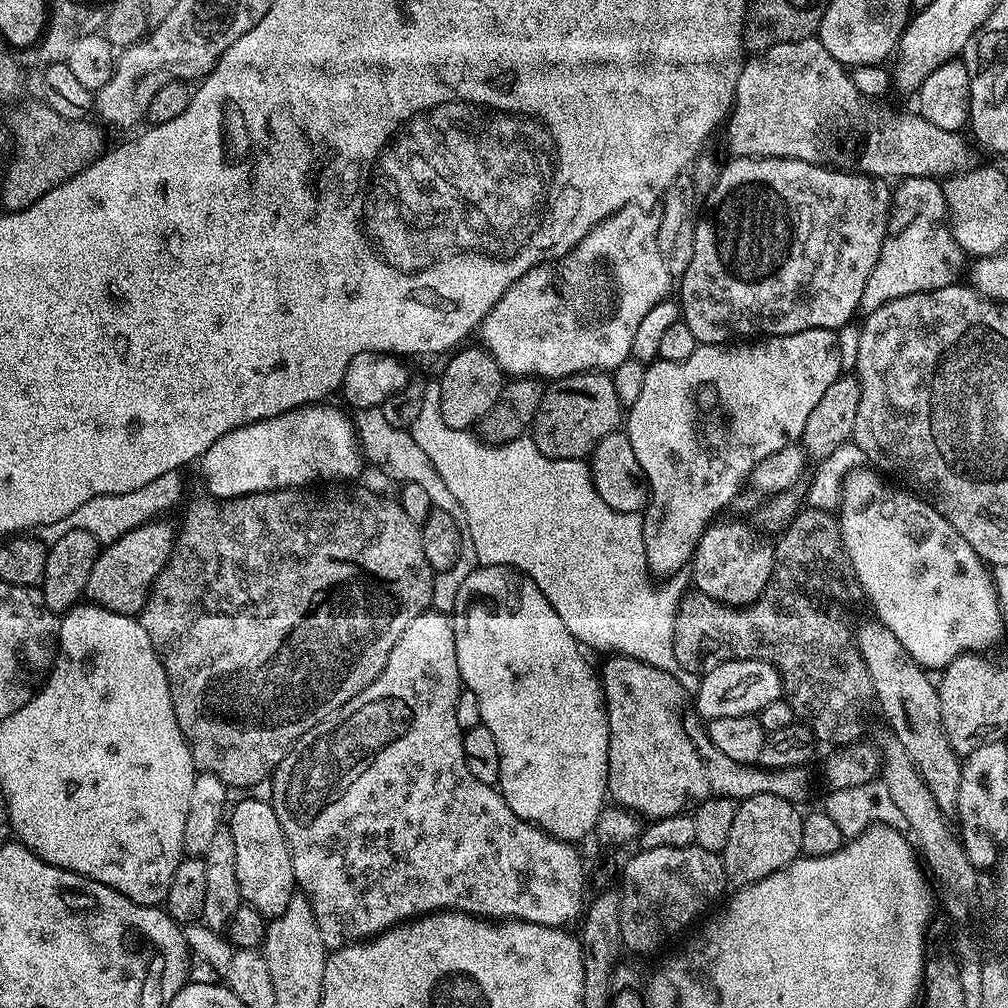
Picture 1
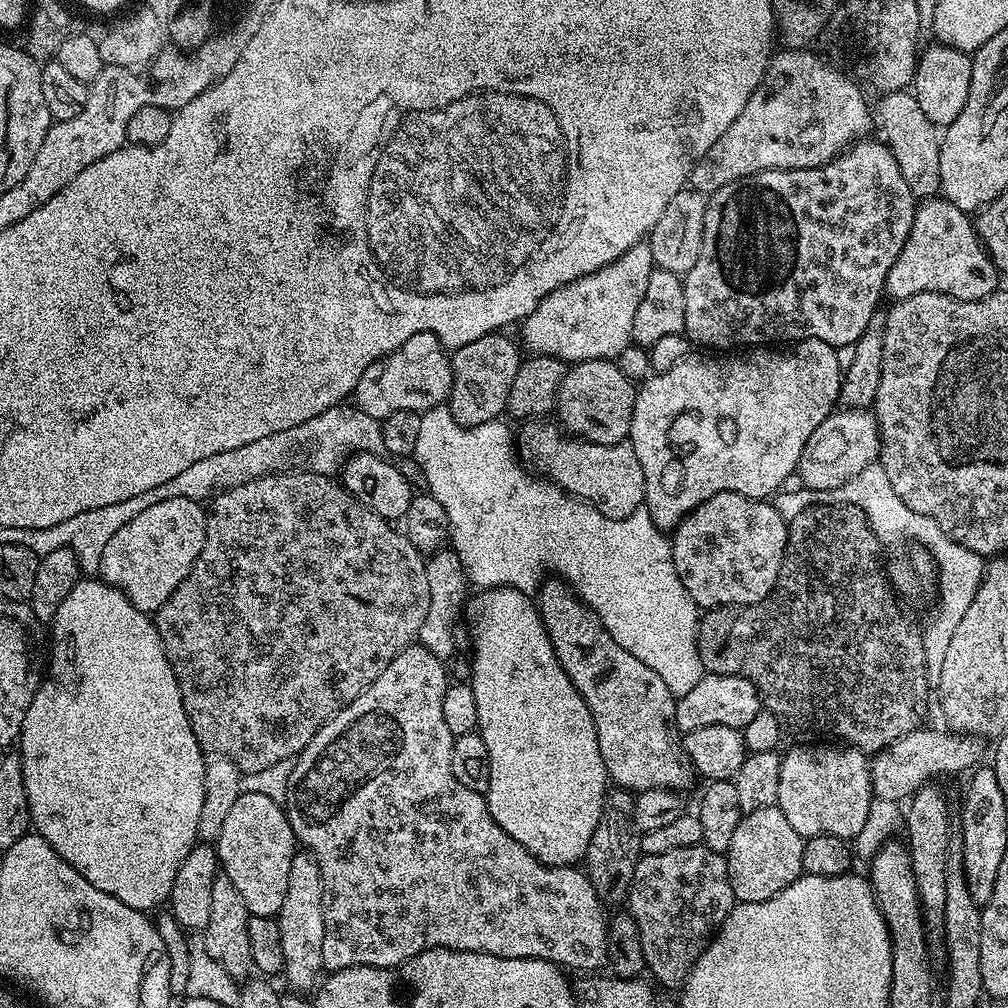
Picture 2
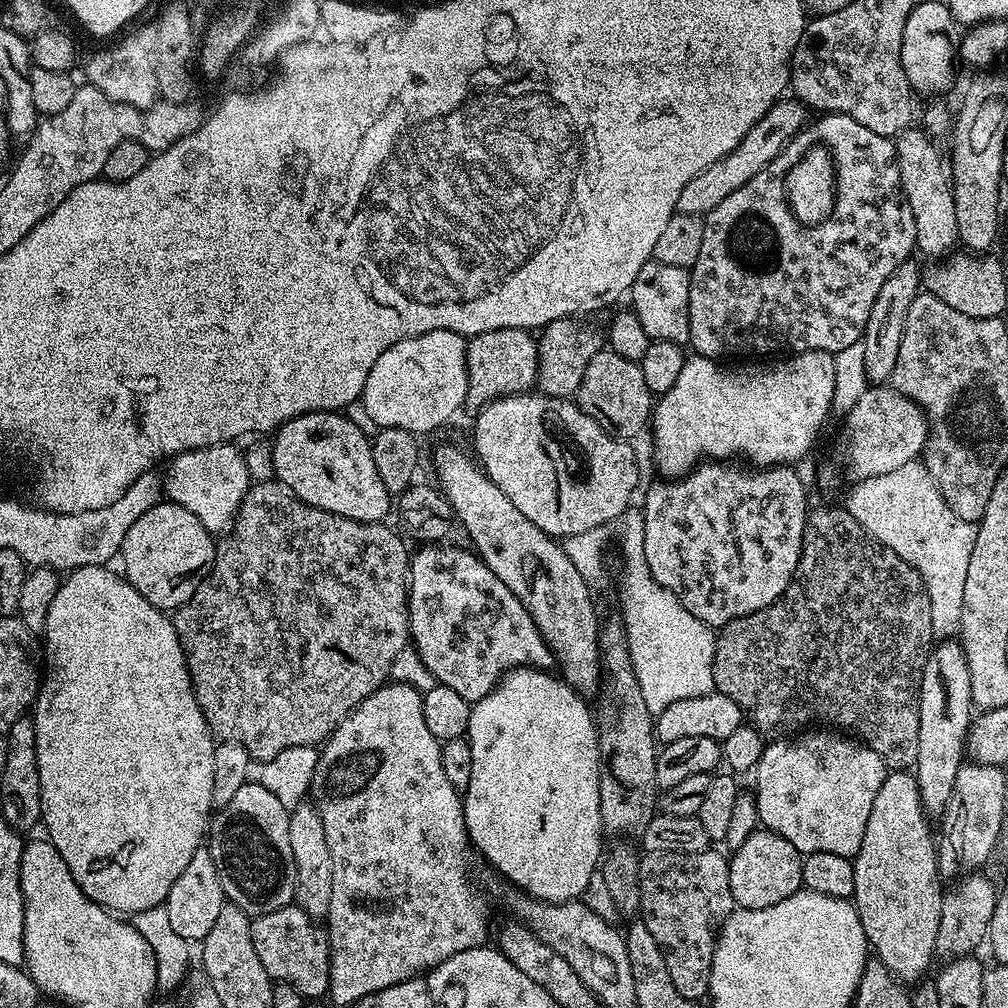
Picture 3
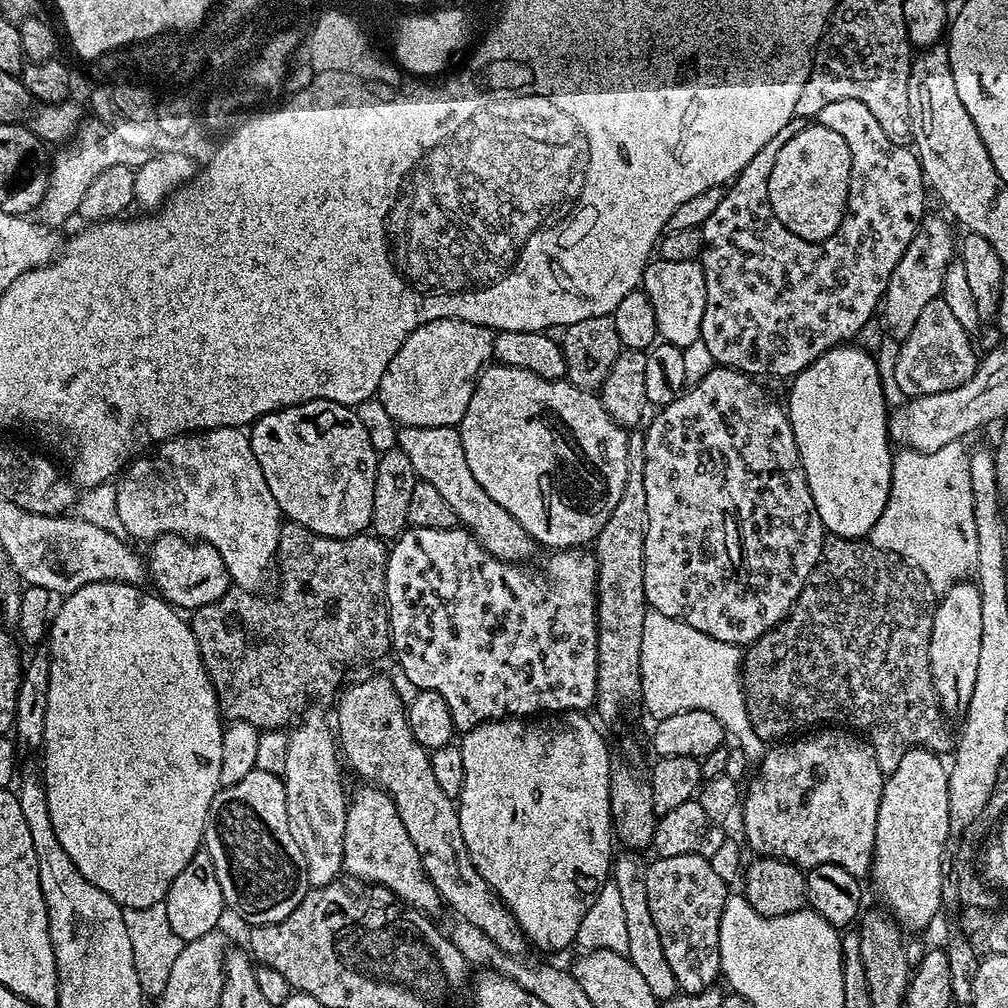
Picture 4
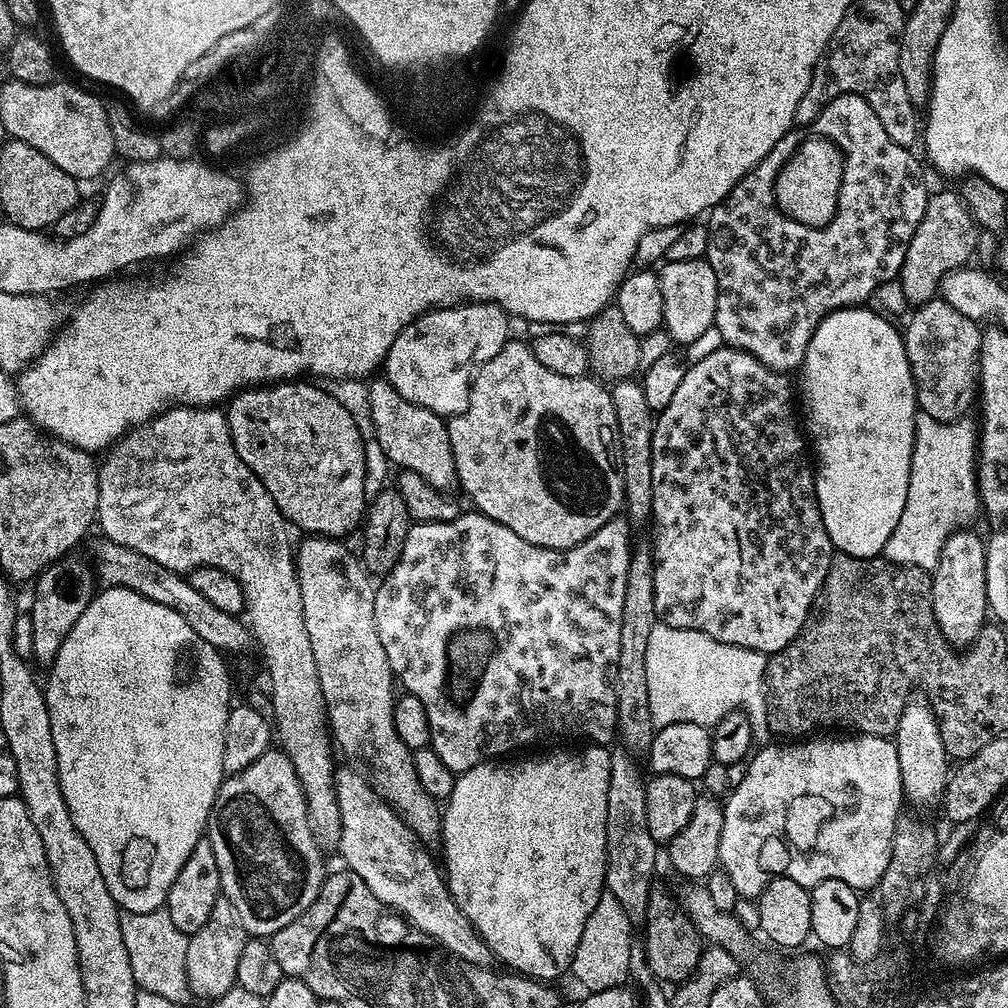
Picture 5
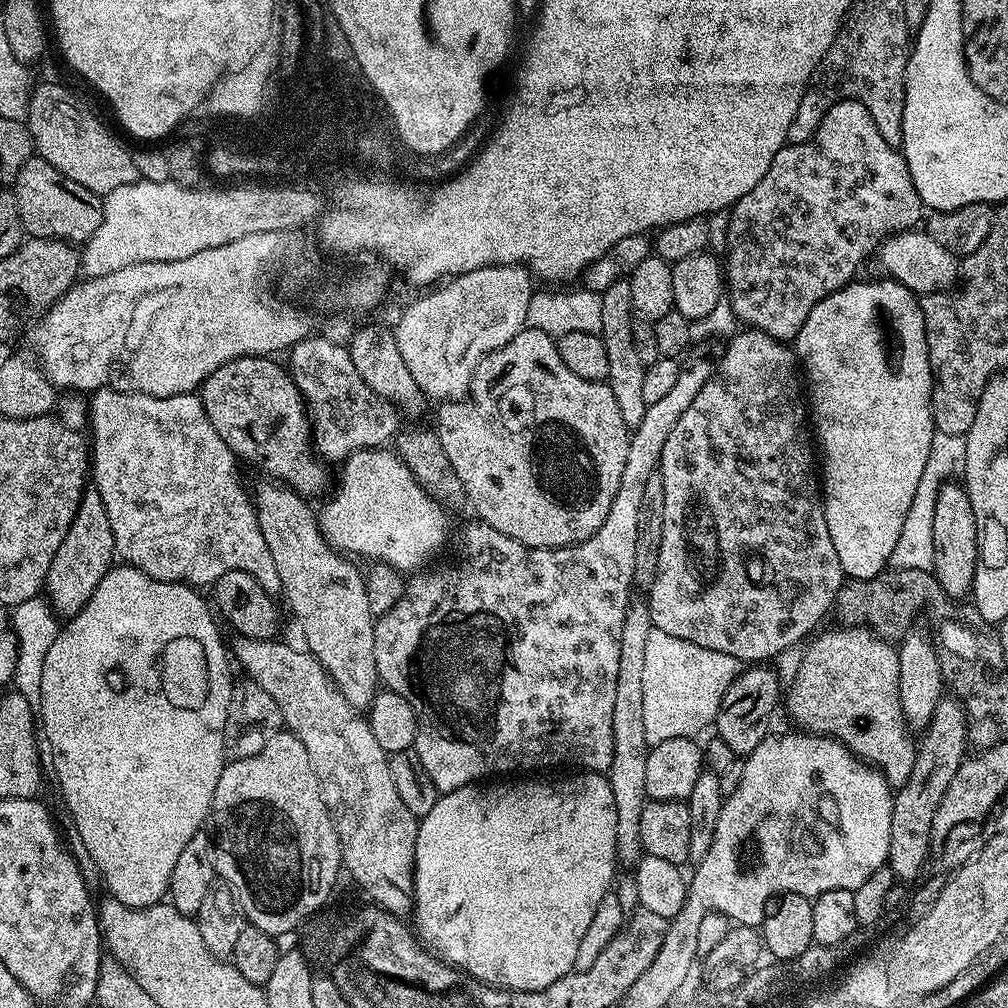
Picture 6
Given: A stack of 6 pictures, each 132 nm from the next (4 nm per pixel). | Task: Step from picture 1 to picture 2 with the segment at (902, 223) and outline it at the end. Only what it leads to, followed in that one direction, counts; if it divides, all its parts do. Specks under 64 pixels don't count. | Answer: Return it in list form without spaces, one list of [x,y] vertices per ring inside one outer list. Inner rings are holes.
[[[927,198],[917,203],[906,242],[886,274],[884,291],[892,302],[923,292],[937,292],[959,300],[981,300],[997,291],[996,276],[996,263],[980,243],[973,217],[948,200]]]

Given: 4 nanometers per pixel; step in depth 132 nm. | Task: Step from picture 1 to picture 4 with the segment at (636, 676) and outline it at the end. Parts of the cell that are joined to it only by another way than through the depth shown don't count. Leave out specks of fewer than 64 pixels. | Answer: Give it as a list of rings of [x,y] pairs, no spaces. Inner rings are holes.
[[[401,427],[399,431],[398,447],[406,454],[406,458],[410,458],[410,463],[414,465],[417,477],[430,482],[430,486],[434,486],[434,490],[438,490],[438,494],[442,494],[442,498],[449,504],[450,510],[454,510],[457,521],[471,532],[472,537],[490,555],[499,560],[504,560],[507,564],[523,565],[524,560],[530,559],[538,551],[536,541],[532,539],[530,534],[526,534],[526,530],[522,530],[522,526],[518,524],[518,518],[514,518],[506,510],[502,510],[502,506],[498,506],[498,502],[494,502],[494,498],[490,498],[490,494],[486,494],[486,490],[482,490],[482,486],[478,486],[478,482],[474,479],[474,474],[470,471],[470,466],[466,462],[466,450],[462,450],[462,438],[455,427]]]

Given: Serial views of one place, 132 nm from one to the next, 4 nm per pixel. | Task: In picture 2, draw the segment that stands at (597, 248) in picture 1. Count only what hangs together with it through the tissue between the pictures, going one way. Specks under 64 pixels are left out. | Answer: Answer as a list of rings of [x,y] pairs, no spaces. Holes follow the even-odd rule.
[[[641,242],[596,272],[587,272],[569,284],[560,285],[524,317],[523,347],[528,347],[529,353],[557,356],[565,362],[610,360],[619,356],[623,348],[633,343],[634,314],[642,294],[646,294],[646,286],[650,286],[653,271],[652,250],[648,243]]]

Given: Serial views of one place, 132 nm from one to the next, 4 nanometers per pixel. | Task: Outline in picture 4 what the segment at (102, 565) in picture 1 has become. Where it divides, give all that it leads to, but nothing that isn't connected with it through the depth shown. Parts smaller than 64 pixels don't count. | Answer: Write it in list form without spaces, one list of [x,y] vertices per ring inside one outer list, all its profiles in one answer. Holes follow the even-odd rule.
[[[165,532],[151,541],[149,552],[146,552],[146,572],[150,577],[151,587],[160,599],[167,600],[177,610],[195,610],[210,602],[218,602],[228,593],[230,577],[222,562],[222,554],[214,546],[197,542],[187,536],[176,536]]]

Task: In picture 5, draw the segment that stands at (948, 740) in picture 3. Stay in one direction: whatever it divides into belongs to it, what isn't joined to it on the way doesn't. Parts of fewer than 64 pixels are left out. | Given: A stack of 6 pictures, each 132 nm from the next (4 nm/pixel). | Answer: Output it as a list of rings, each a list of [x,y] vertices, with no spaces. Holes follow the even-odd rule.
[[[961,530],[950,534],[946,538],[946,544],[942,546],[942,552],[936,563],[936,567],[931,569],[932,578],[932,609],[934,618],[940,627],[940,633],[947,638],[948,643],[953,646],[975,645],[976,637],[981,635],[984,619],[989,619],[988,595],[986,594],[986,550],[984,549],[986,540],[973,530]]]

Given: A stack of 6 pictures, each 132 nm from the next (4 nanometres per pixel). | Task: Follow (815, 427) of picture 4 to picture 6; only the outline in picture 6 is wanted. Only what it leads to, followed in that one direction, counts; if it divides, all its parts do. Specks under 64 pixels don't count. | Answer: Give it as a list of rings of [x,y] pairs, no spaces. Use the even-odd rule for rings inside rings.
[[[883,279],[876,280],[873,284],[853,282],[844,288],[839,288],[834,294],[822,298],[822,302],[818,302],[814,306],[814,310],[810,310],[810,318],[806,318],[802,330],[794,341],[794,352],[798,357],[799,367],[806,377],[806,392],[810,397],[810,424],[814,429],[814,440],[818,445],[819,455],[820,452],[824,455],[824,464],[822,460],[822,503],[826,526],[830,530],[834,550],[838,550],[838,562],[842,566],[844,575],[853,580],[869,580],[888,568],[890,550],[894,550],[894,542],[898,542],[898,534],[902,530],[902,522],[906,522],[906,510],[910,510],[910,502],[914,502],[914,490],[918,490],[918,478],[922,478],[922,470],[926,470],[930,442],[936,433],[936,423],[932,420],[934,377],[926,346],[924,315],[920,313],[917,297],[911,290],[899,284],[897,280]]]

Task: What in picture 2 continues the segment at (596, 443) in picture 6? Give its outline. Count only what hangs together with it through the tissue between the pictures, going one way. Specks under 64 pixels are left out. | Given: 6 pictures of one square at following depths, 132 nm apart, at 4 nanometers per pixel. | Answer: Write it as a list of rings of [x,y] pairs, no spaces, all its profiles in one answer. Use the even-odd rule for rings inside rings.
[[[548,422],[525,423],[520,436],[518,432],[518,448],[529,465],[537,464],[539,471],[553,484],[560,485],[578,500],[593,504],[606,518],[621,520],[641,508],[644,475],[642,462],[638,462],[638,454],[634,454],[631,443],[591,444],[589,440],[565,434],[555,423],[544,423]]]

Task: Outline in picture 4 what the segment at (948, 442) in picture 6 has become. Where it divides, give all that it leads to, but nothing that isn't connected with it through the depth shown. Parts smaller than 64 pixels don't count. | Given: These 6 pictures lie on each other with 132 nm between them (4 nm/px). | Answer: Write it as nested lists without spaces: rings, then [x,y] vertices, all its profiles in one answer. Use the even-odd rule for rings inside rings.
[[[955,440],[933,452],[915,452],[905,447],[897,451],[892,457],[892,485],[886,510],[882,510],[878,522],[874,522],[866,537],[868,543],[878,546],[878,550],[886,550],[926,574],[926,582],[930,582],[937,594],[949,592],[956,584],[967,581],[975,573],[978,562],[978,531],[968,461],[970,452],[964,446]]]

